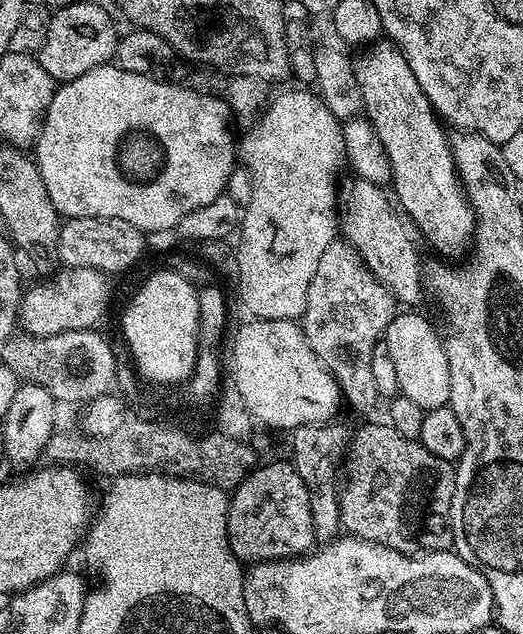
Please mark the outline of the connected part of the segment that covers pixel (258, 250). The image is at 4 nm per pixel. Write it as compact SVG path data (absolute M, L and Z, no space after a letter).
M295 88L299 90L287 90L284 94L279 94L262 111L261 117L254 123L255 131L251 138L241 142L241 158L245 167L252 178L252 200L246 203L245 209L241 214L241 235L243 234L243 243L238 243L237 251L239 256L239 274L237 283L239 283L239 298L243 301L243 306L248 310L252 319L264 318L265 320L299 320L302 319L305 308L307 307L307 289L313 280L313 272L317 272L317 260L321 260L321 252L329 248L331 242L337 238L337 211L335 208L335 199L337 197L337 177L335 173L339 170L340 164L344 161L343 140L340 119L329 112L329 108L323 103L323 99L318 93L309 91L307 88Z

